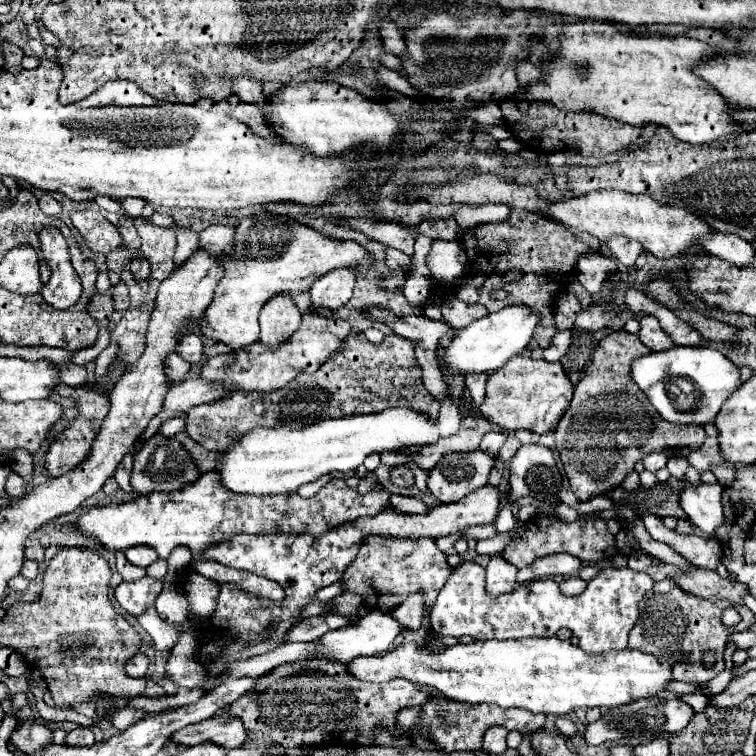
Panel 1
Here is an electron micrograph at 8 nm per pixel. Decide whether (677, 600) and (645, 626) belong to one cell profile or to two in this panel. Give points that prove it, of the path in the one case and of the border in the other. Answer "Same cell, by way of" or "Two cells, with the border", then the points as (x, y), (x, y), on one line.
Same cell, by way of (661, 614)

